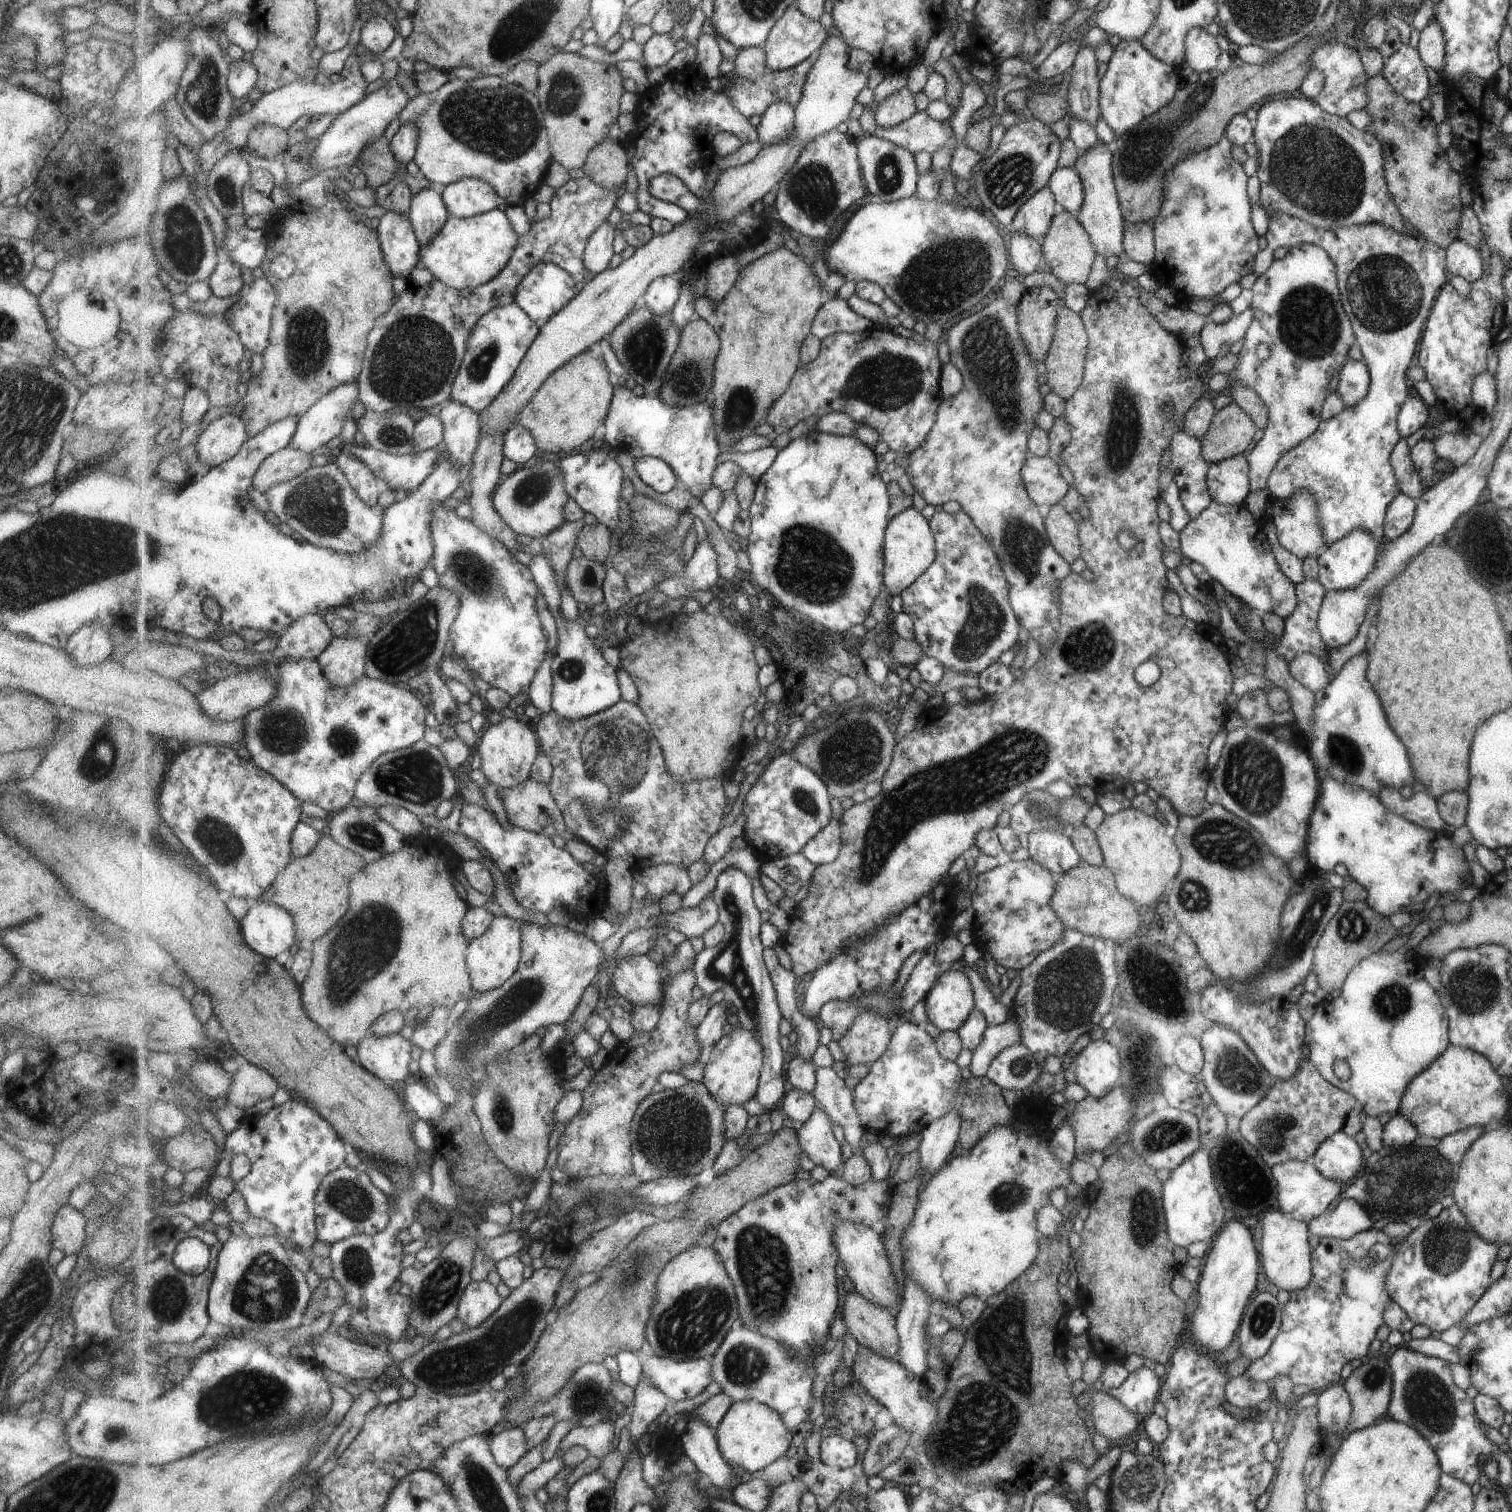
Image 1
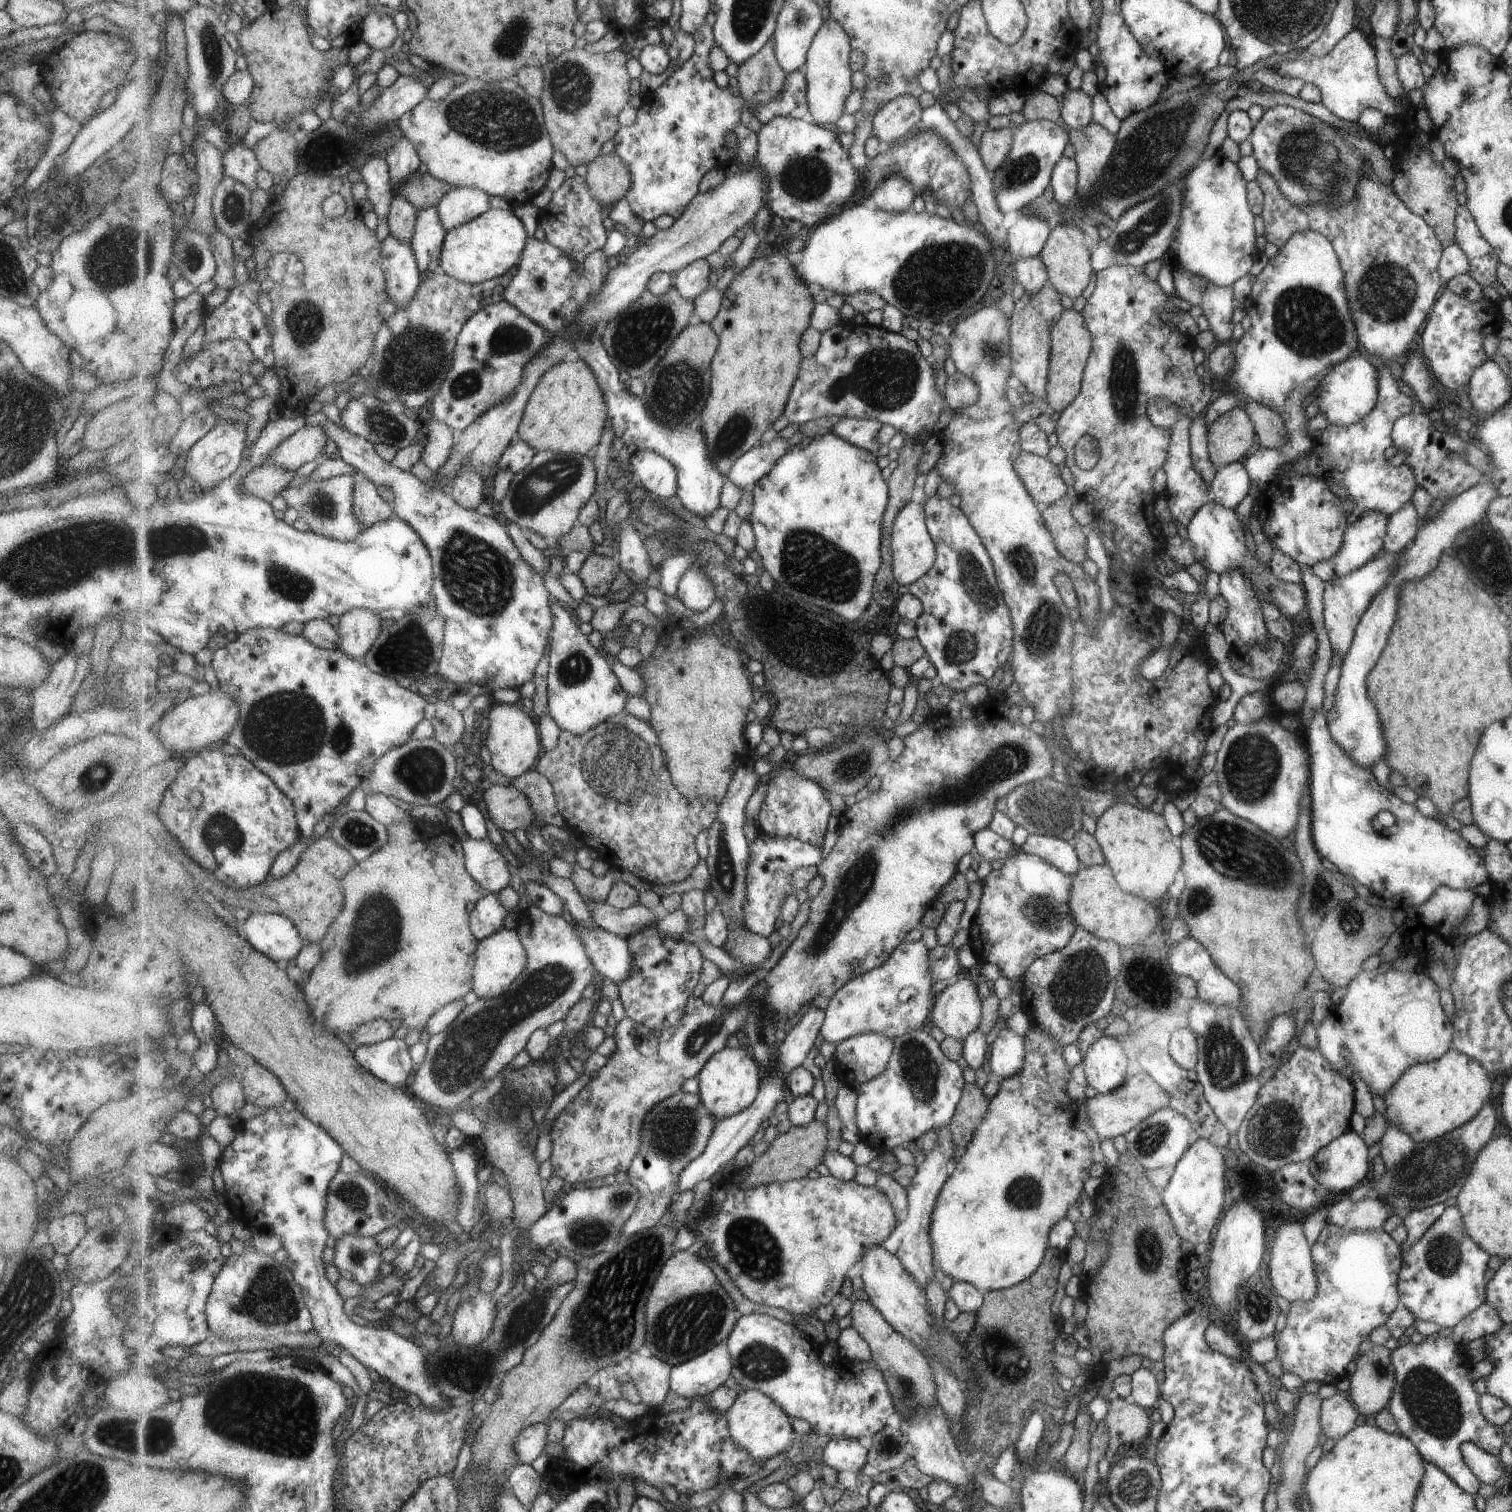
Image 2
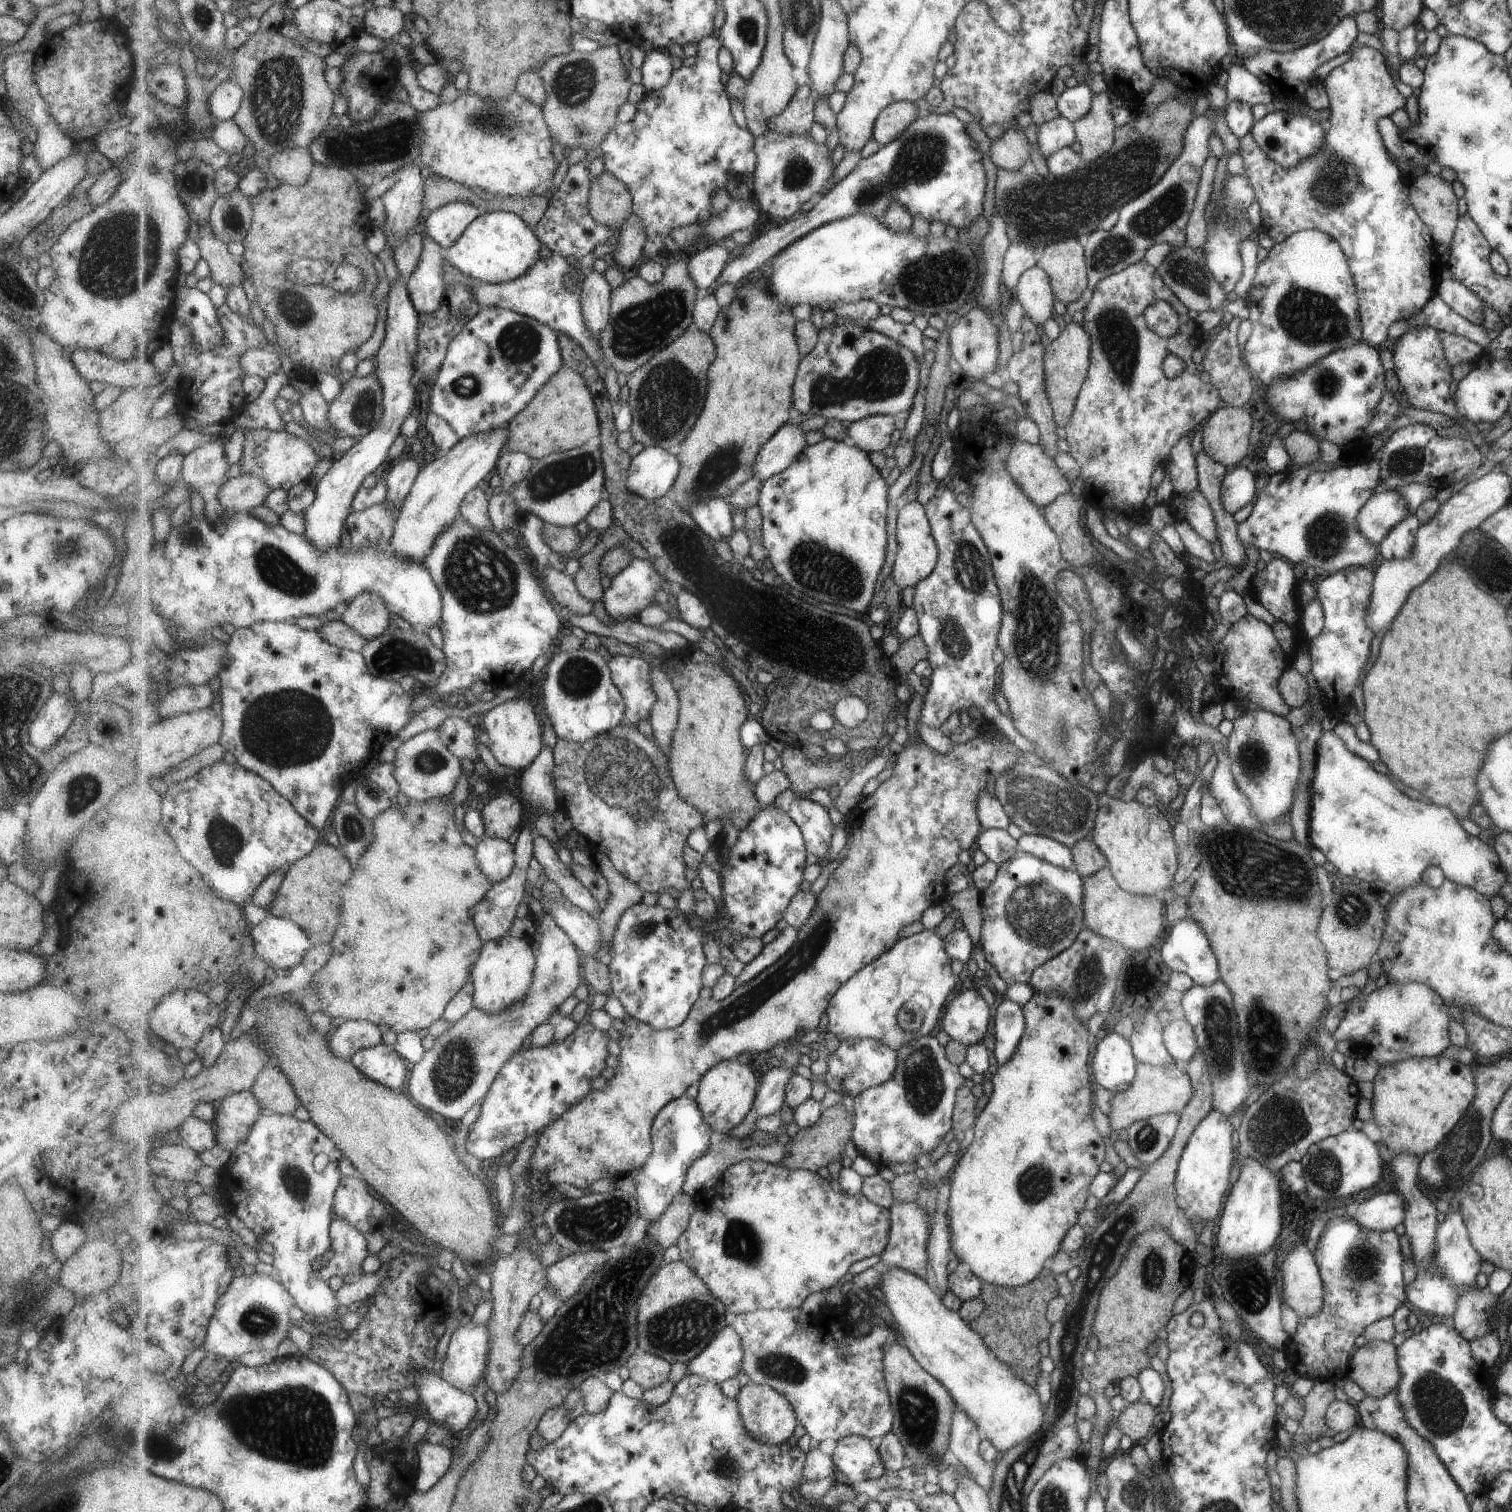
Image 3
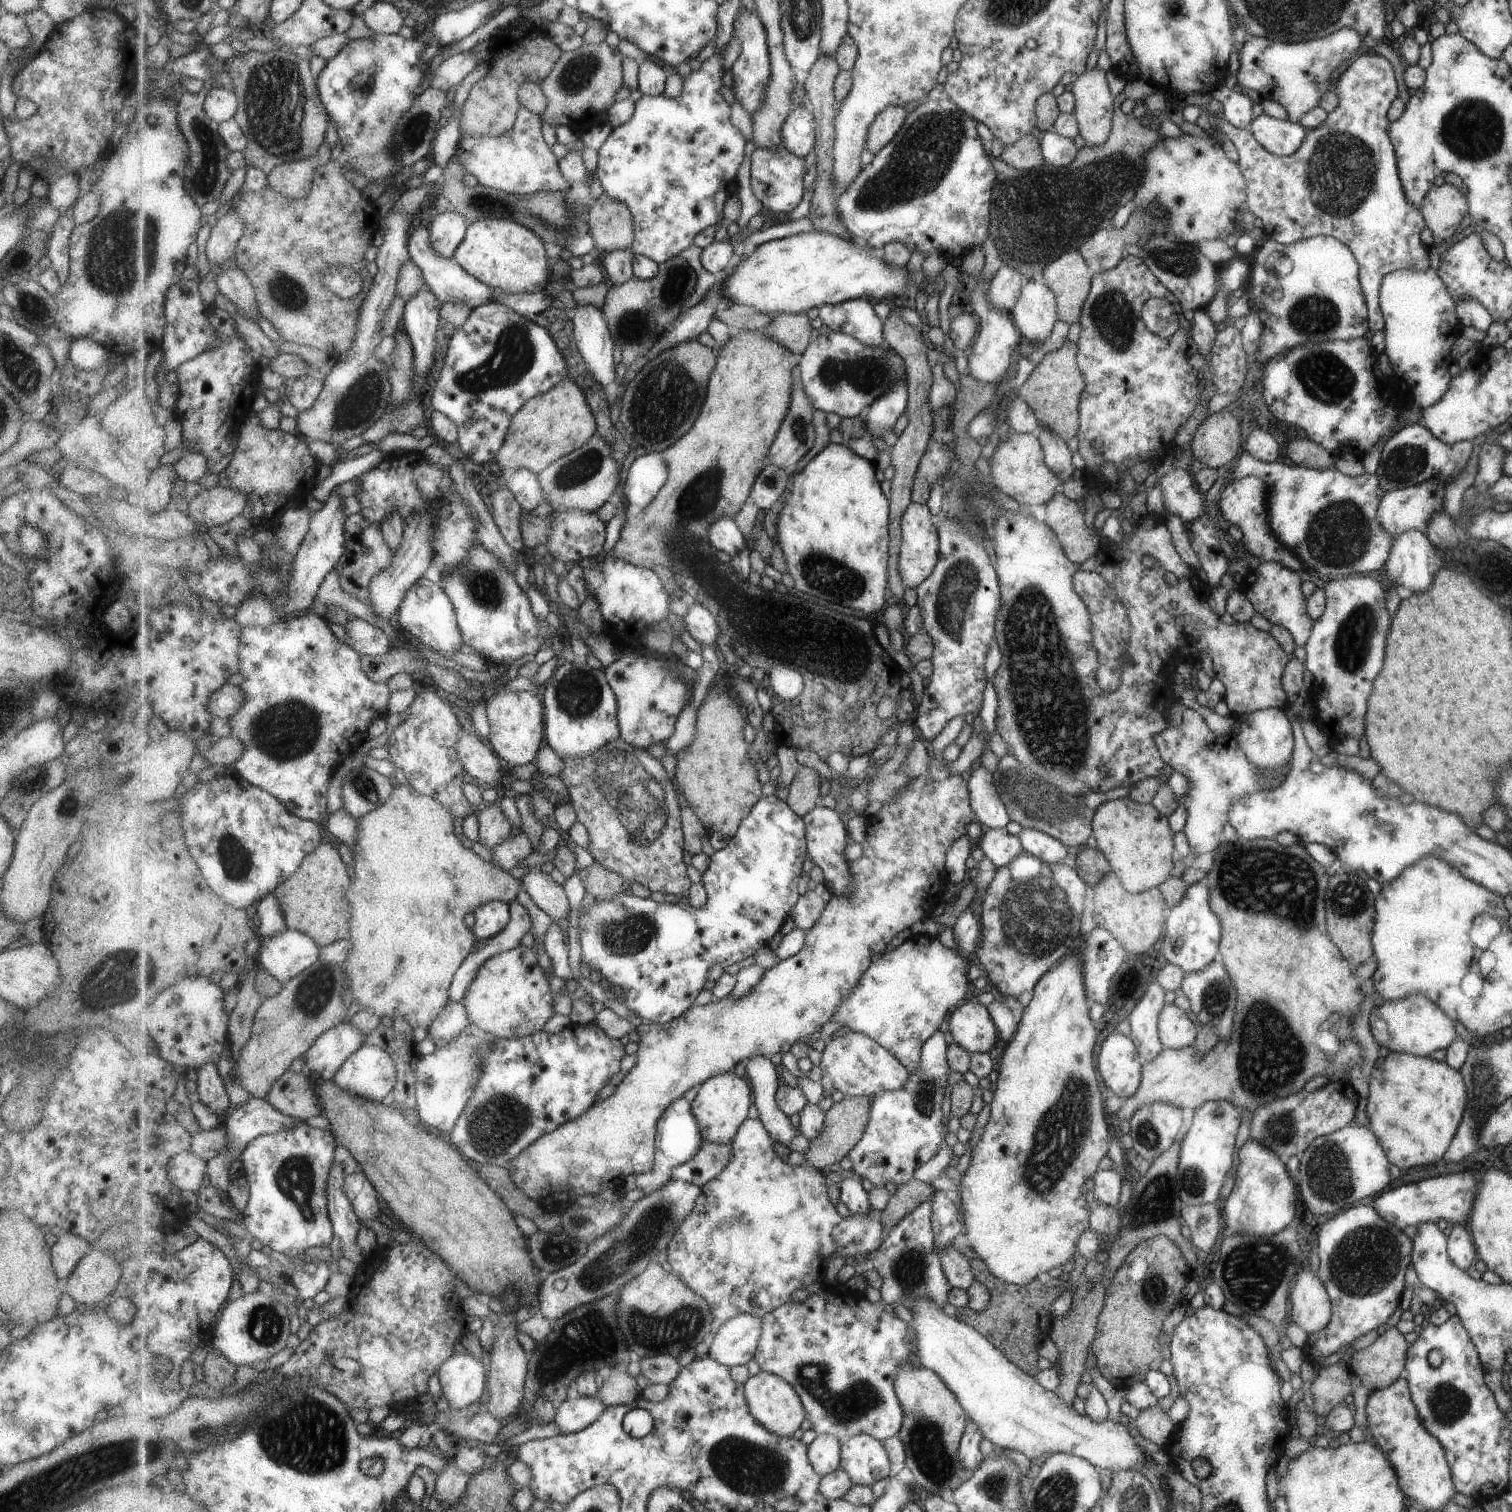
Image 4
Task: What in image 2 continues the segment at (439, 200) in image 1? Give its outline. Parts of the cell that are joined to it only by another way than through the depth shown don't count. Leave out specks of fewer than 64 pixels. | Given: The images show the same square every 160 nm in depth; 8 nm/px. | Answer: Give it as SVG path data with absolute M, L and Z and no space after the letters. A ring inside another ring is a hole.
M437 207L418 211L415 234L412 240L419 270L423 275L440 271L444 242L448 232L441 222Z

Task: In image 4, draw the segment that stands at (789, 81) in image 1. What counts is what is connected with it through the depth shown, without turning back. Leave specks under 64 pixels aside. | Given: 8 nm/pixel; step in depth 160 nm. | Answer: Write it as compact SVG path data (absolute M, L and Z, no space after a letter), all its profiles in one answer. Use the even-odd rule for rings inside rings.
M809 104L797 105L782 128L783 146L793 154L805 158L816 144L816 116Z

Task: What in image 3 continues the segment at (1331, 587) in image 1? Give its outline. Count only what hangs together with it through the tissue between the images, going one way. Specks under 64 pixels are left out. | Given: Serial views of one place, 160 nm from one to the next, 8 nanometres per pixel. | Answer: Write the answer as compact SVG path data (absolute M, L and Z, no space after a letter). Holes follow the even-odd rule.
M1393 489L1376 492L1364 504L1357 516L1358 531L1374 545L1409 516L1406 500Z

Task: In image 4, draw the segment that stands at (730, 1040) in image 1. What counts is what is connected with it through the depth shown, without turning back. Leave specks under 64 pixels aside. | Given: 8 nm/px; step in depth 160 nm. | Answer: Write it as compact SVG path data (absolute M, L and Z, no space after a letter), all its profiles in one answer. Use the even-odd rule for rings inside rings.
M733 1070L711 1077L699 1088L692 1101L692 1111L700 1124L705 1141L715 1144L729 1143L740 1126L750 1118L749 1109L754 1103L754 1089L746 1076L737 1076Z

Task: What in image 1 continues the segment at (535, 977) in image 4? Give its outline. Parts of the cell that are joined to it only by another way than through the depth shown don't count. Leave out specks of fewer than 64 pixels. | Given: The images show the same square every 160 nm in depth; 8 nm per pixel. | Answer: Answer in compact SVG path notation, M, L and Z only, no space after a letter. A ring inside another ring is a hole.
M507 916L495 917L489 930L468 946L468 967L474 991L487 992L503 986L516 974L522 957L522 922Z

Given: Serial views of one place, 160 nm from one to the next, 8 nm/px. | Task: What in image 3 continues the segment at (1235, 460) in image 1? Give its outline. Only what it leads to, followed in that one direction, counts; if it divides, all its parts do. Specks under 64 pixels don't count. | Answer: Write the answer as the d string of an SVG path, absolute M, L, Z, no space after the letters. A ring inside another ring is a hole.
M1245 468L1227 470L1220 484L1220 501L1229 514L1253 502L1256 479L1254 474Z

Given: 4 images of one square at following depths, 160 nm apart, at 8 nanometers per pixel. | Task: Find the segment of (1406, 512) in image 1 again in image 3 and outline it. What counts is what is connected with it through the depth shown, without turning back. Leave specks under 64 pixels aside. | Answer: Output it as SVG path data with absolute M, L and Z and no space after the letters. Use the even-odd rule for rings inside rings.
M1414 514L1397 523L1379 544L1380 559L1408 559L1413 552L1421 524Z

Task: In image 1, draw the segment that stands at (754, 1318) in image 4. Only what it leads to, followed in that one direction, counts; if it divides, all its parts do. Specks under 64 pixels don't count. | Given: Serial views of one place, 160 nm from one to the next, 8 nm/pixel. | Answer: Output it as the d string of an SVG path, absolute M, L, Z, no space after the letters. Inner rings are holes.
M654 1354L643 1360L642 1374L665 1392L671 1402L699 1396L714 1380L712 1357L677 1361Z

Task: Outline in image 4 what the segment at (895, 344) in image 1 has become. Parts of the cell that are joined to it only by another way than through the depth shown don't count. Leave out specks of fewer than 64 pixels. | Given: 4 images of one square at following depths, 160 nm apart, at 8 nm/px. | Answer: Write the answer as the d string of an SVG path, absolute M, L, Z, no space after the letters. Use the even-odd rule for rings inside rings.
M830 331L818 336L807 347L797 373L817 410L837 413L845 418L860 415L866 406L887 393L897 379L906 380L906 364L893 350L883 352L881 348L867 346L847 333Z

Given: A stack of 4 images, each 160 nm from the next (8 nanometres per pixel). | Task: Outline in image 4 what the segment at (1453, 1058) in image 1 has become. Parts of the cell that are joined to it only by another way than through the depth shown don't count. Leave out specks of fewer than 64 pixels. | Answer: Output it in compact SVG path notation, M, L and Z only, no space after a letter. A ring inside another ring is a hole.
M1390 1051L1384 1057L1377 1058L1370 1070L1366 1100L1368 1128L1376 1133L1376 1139L1387 1154L1388 1161L1399 1170L1407 1170L1433 1164L1444 1156L1463 1118L1467 1106L1467 1089L1461 1073L1449 1068L1445 1062L1431 1060L1426 1056Z

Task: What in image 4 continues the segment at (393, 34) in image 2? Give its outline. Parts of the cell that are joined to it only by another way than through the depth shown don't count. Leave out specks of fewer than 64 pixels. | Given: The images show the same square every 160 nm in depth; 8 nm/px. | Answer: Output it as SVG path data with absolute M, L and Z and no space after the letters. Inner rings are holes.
M375 1L361 16L375 34L397 33L405 22L403 12L389 1Z

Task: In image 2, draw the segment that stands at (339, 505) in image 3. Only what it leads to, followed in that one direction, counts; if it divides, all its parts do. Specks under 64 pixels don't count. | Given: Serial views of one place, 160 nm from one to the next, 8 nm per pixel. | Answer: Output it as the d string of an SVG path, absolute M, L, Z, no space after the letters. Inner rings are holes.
M389 234L382 242L383 267L386 272L387 292L390 301L396 305L397 310L404 309L410 305L420 289L422 272L419 270L418 262L412 249L412 245L397 240L397 237Z

